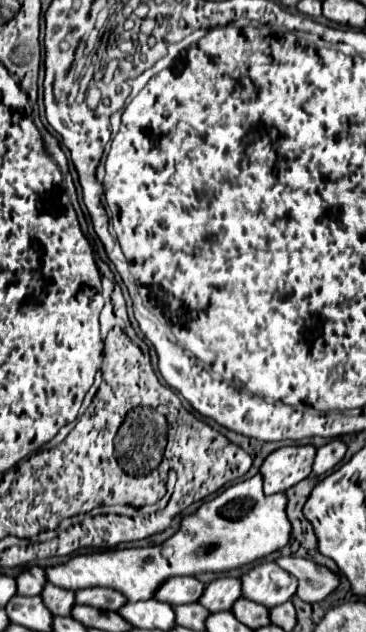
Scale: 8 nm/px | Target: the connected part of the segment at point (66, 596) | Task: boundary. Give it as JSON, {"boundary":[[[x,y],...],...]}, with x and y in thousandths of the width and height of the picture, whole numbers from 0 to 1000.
{"boundary":[[[126,924],[115,940],[109,940],[120,959],[148,972],[148,975],[191,975],[191,965],[202,959],[202,937],[197,934],[169,934],[148,924]]]}

